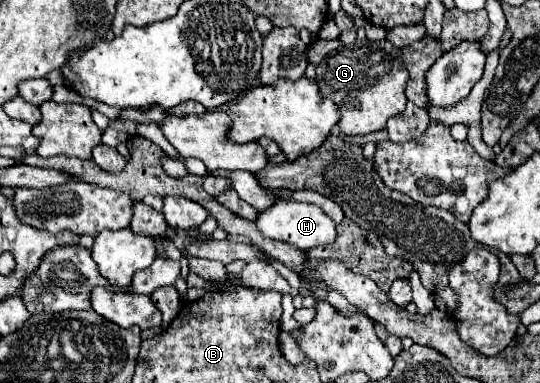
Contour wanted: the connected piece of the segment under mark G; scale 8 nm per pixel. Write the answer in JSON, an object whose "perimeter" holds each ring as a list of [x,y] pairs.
{"perimeter":[[[357,41],[355,45],[341,45],[341,49],[335,49],[335,53],[329,53],[319,65],[317,65],[317,83],[319,91],[323,97],[331,99],[339,109],[341,109],[341,121],[339,129],[345,135],[365,135],[373,133],[385,127],[387,119],[403,113],[407,97],[405,97],[405,87],[407,87],[407,69],[401,59],[401,49],[391,45],[389,41]]]}

